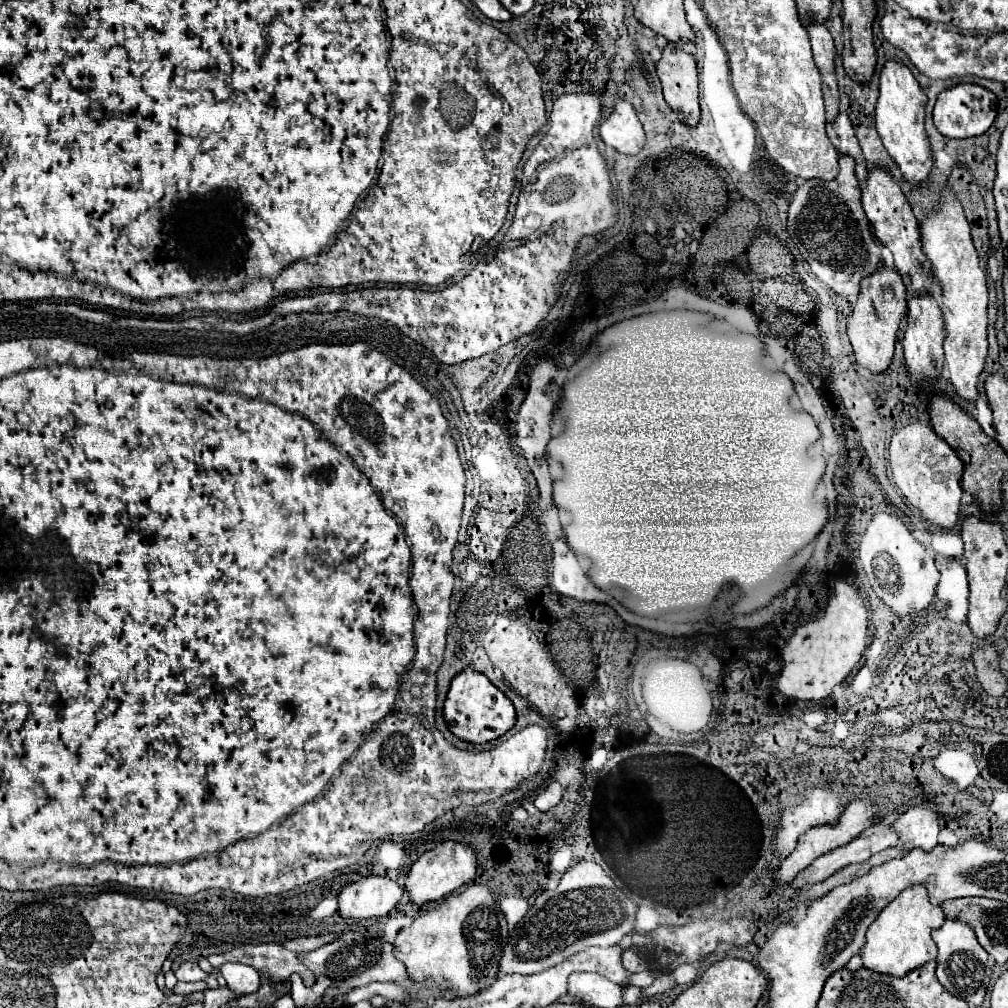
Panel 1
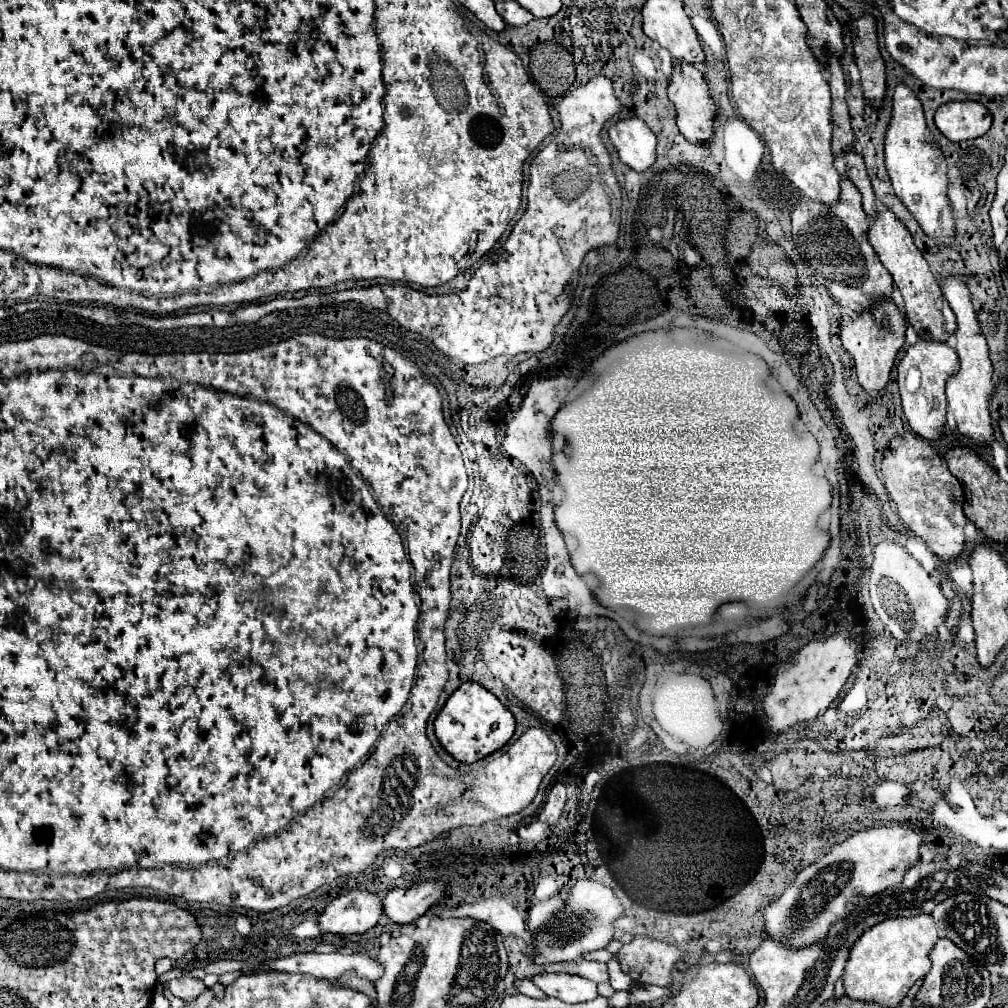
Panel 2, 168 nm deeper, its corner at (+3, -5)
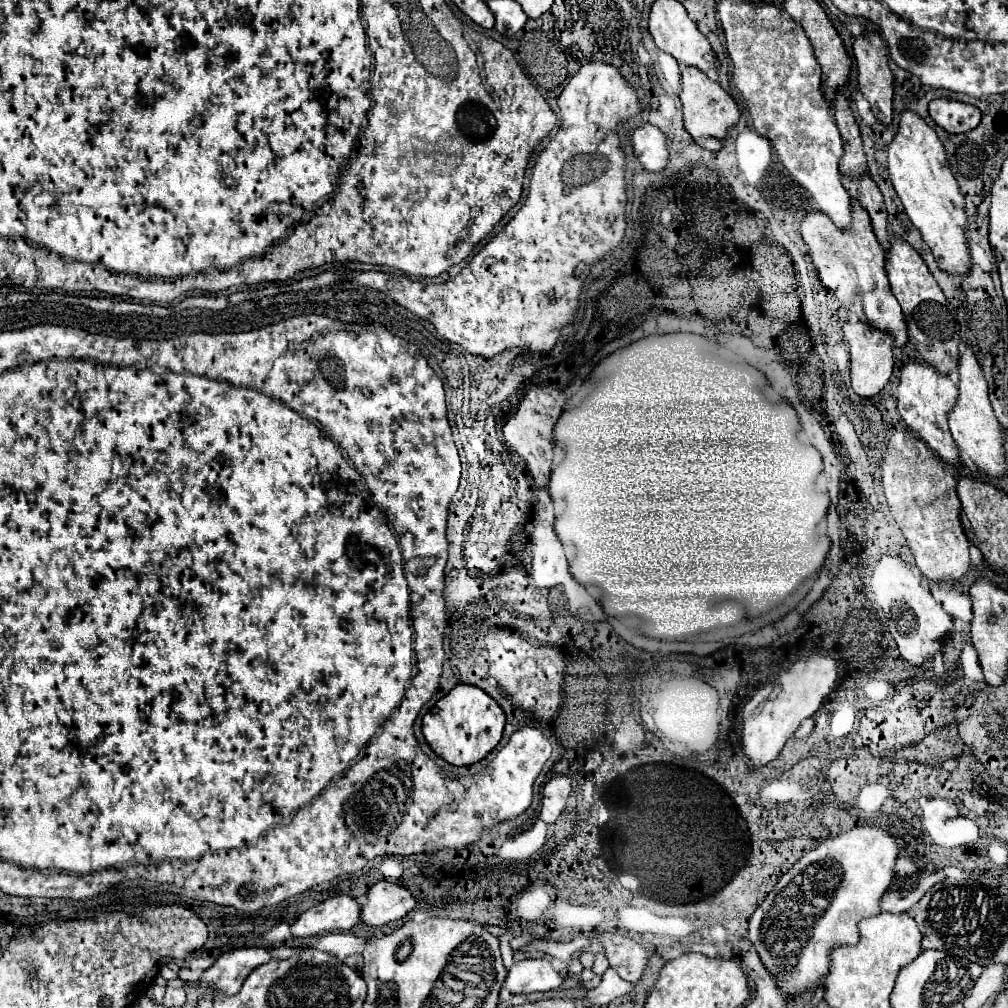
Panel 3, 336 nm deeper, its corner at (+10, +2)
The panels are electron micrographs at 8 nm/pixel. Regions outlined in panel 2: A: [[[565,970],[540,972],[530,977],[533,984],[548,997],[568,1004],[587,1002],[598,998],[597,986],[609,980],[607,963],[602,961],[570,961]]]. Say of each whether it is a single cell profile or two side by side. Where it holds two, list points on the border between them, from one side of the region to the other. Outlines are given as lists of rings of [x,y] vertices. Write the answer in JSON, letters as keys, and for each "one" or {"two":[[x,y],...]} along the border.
{"A":{"two":[[565,969],[567,972],[586,977],[597,984]]}}

